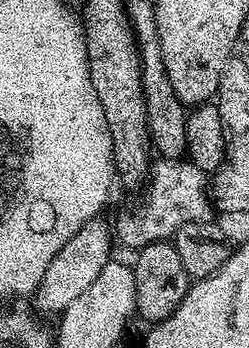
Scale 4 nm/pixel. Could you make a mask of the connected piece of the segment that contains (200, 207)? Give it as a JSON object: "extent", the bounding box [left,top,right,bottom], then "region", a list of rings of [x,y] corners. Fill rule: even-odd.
{"extent":[115,159,211,250],"region":[[[158,159],[152,165],[147,187],[144,189],[145,201],[134,212],[118,214],[117,228],[115,224],[116,243],[120,247],[122,244],[125,248],[136,250],[151,242],[172,241],[184,224],[190,224],[196,220],[208,221],[209,208],[211,212],[210,188],[211,184],[206,172],[199,170],[199,166],[190,164],[188,159]]]}

